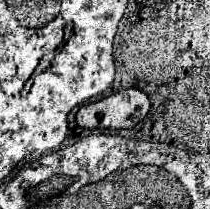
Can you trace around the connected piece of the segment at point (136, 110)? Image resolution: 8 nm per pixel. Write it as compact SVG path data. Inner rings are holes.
M127 88L97 102L81 106L77 112L77 124L89 130L133 128L147 116L149 108L151 100L143 90Z

